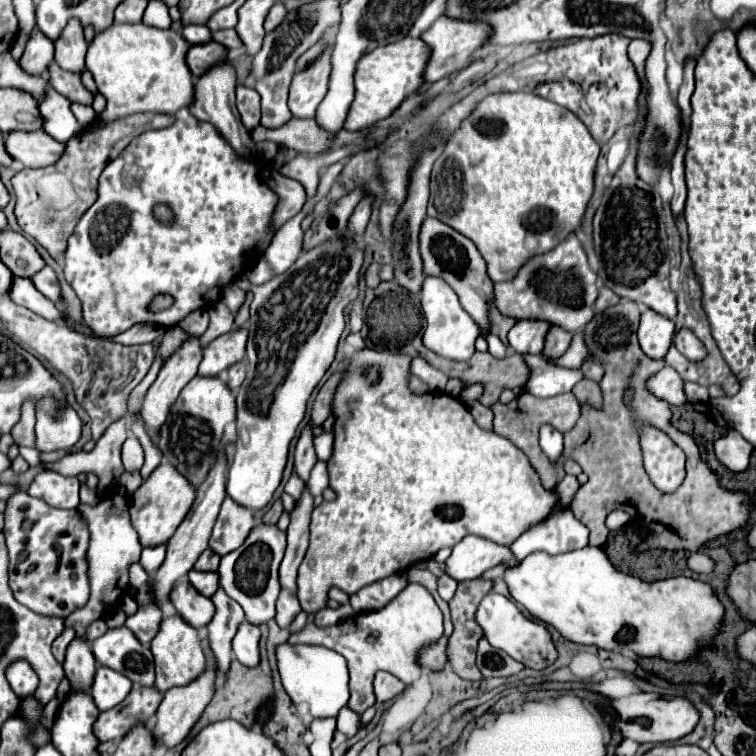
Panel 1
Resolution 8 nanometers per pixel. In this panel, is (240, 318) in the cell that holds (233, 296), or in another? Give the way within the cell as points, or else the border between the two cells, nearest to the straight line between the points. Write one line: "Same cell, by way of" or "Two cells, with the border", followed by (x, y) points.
Two cells, with the border (235, 315), (238, 314), (238, 311), (240, 310), (240, 308), (242, 308), (242, 305), (246, 300), (247, 291)

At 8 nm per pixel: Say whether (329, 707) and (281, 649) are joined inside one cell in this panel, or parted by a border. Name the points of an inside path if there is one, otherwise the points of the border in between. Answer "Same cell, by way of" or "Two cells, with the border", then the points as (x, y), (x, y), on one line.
Same cell, by way of (312, 679)

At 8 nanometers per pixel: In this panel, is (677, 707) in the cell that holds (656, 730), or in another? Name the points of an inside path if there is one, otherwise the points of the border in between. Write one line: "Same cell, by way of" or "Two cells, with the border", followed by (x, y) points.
Same cell, by way of (664, 717)

